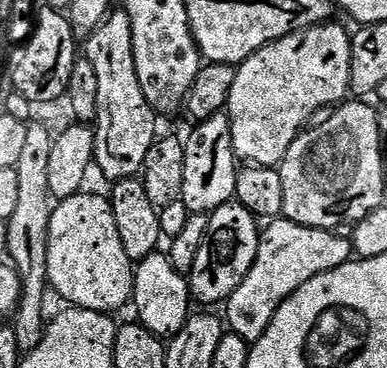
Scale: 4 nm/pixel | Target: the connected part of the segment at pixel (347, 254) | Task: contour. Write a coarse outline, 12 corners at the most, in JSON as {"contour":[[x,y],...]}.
{"contour":[[274,219],[224,302],[251,343],[308,279],[352,257],[341,232]]}

